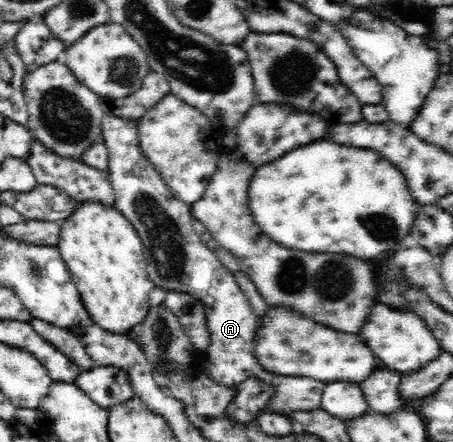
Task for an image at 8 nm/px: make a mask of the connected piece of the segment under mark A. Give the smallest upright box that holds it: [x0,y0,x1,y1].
[102,113,326,415]

